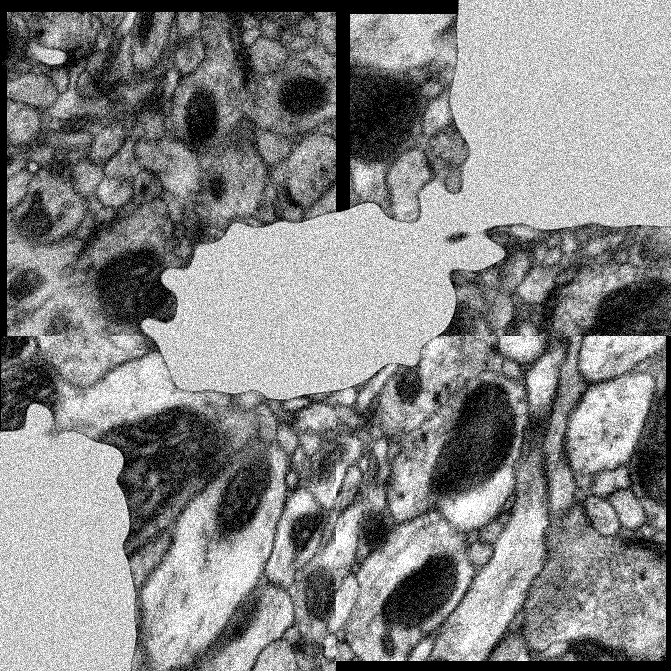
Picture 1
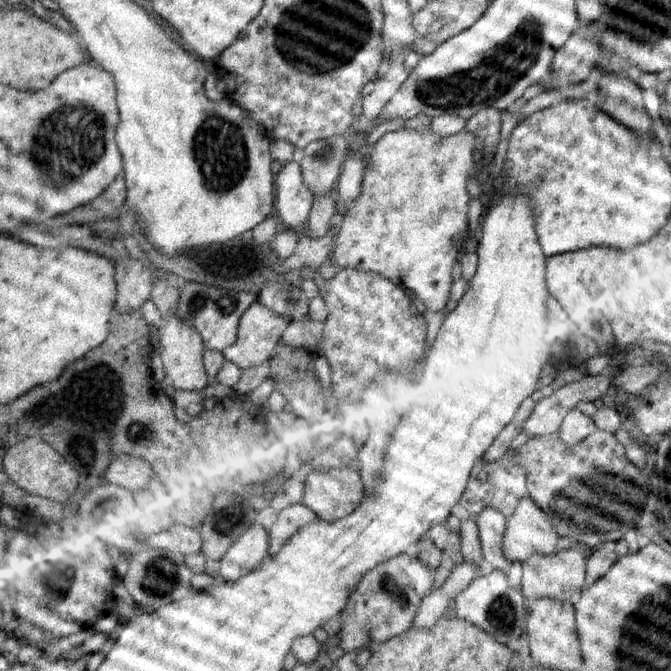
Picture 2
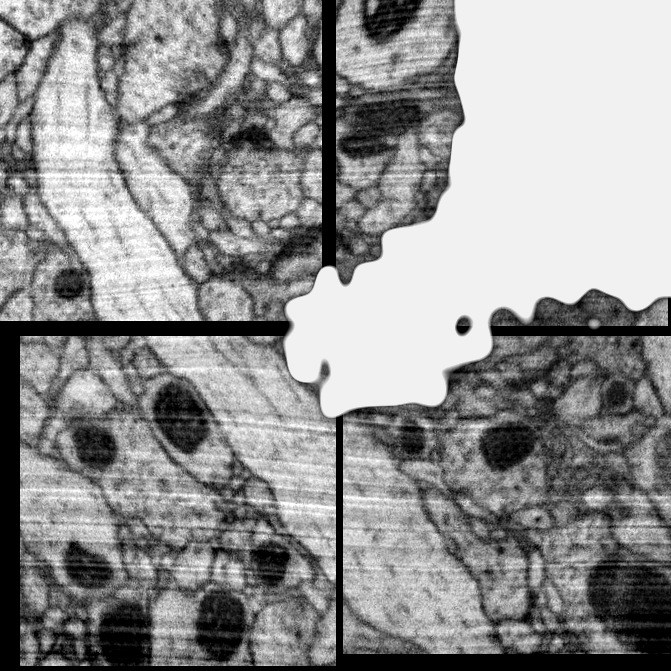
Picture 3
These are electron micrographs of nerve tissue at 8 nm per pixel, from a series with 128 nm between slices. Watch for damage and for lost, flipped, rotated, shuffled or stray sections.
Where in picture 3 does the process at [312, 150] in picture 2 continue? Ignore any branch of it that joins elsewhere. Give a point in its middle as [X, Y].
[279, 6]

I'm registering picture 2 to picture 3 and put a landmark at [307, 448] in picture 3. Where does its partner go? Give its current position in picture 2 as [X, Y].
[258, 597]

